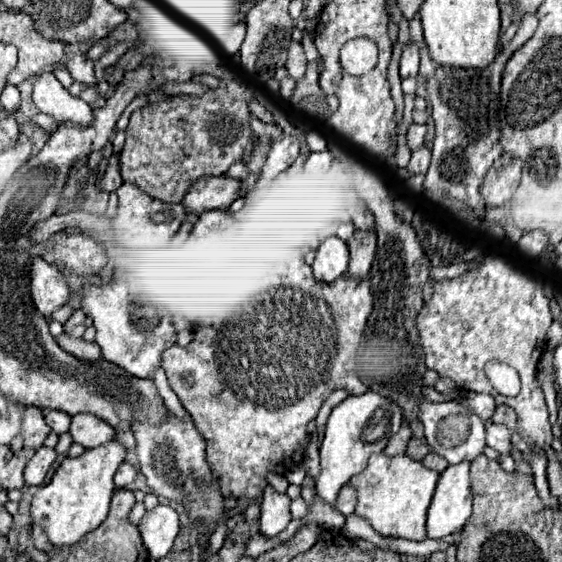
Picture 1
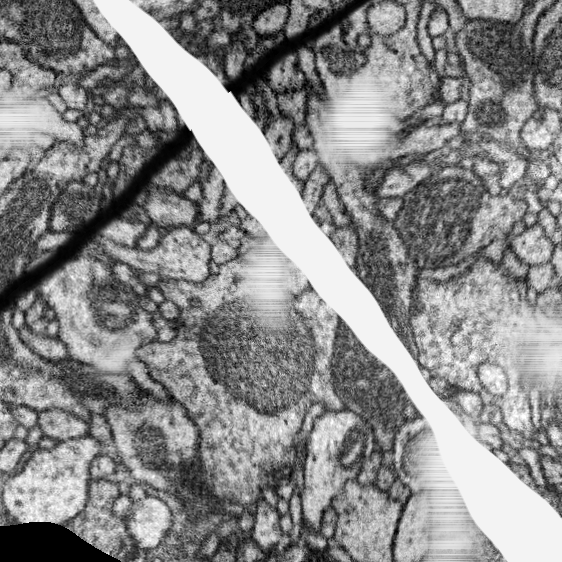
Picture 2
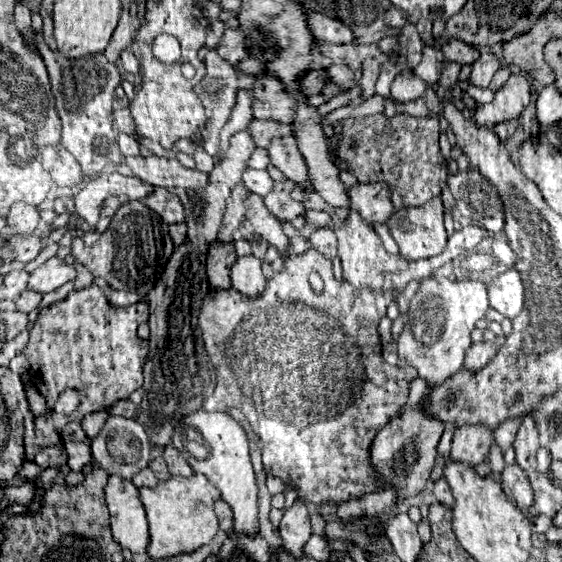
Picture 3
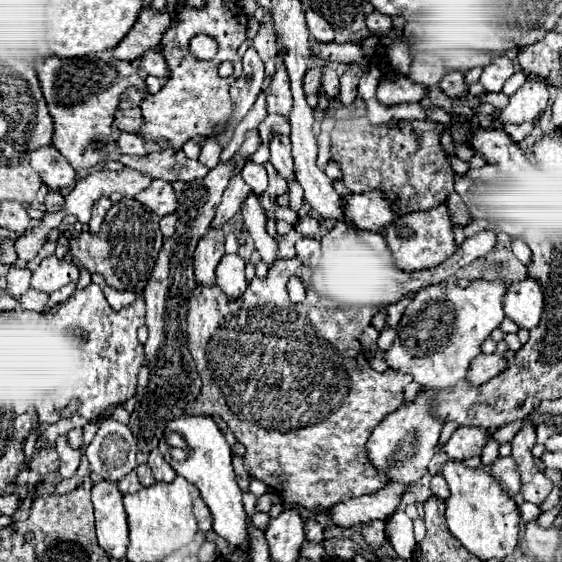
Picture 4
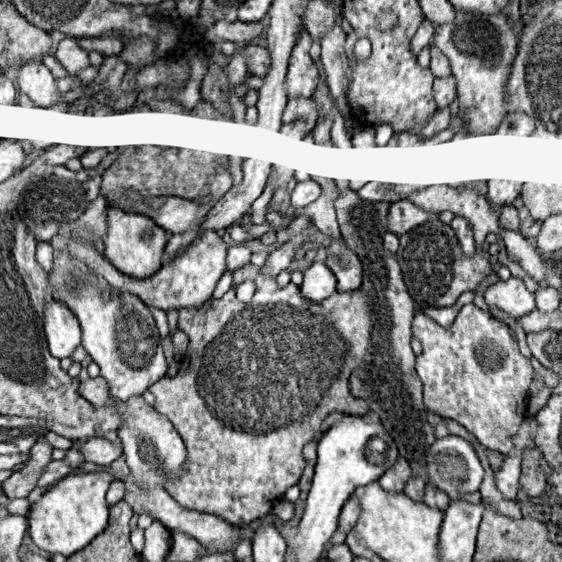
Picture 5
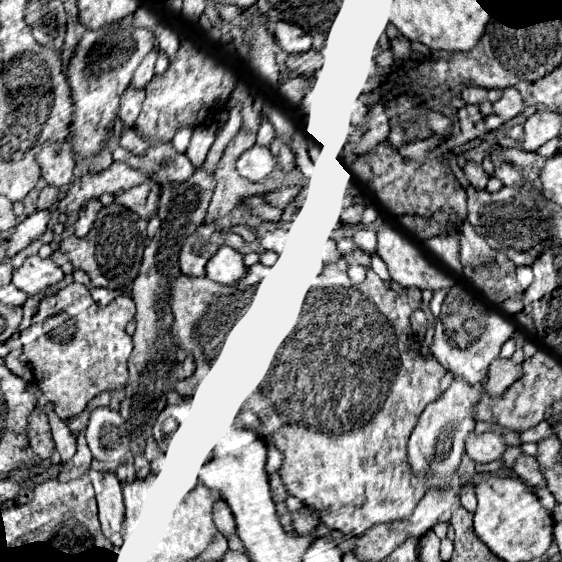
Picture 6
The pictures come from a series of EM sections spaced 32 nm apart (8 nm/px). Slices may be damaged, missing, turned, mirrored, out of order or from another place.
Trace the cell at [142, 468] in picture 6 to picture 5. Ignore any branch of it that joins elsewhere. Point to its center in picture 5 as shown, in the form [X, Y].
[414, 491]

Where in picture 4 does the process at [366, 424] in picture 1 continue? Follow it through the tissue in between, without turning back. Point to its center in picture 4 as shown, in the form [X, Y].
[196, 448]

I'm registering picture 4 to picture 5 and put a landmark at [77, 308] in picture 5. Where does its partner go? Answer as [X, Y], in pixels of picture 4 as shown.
[500, 287]

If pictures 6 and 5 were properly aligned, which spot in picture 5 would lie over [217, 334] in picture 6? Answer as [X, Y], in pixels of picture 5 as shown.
[326, 355]

